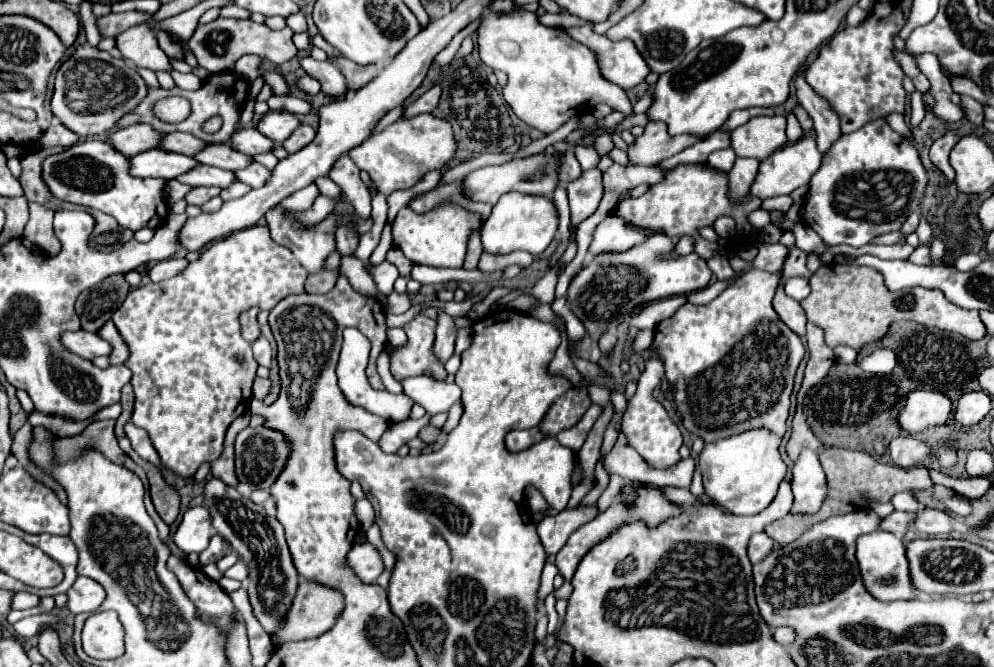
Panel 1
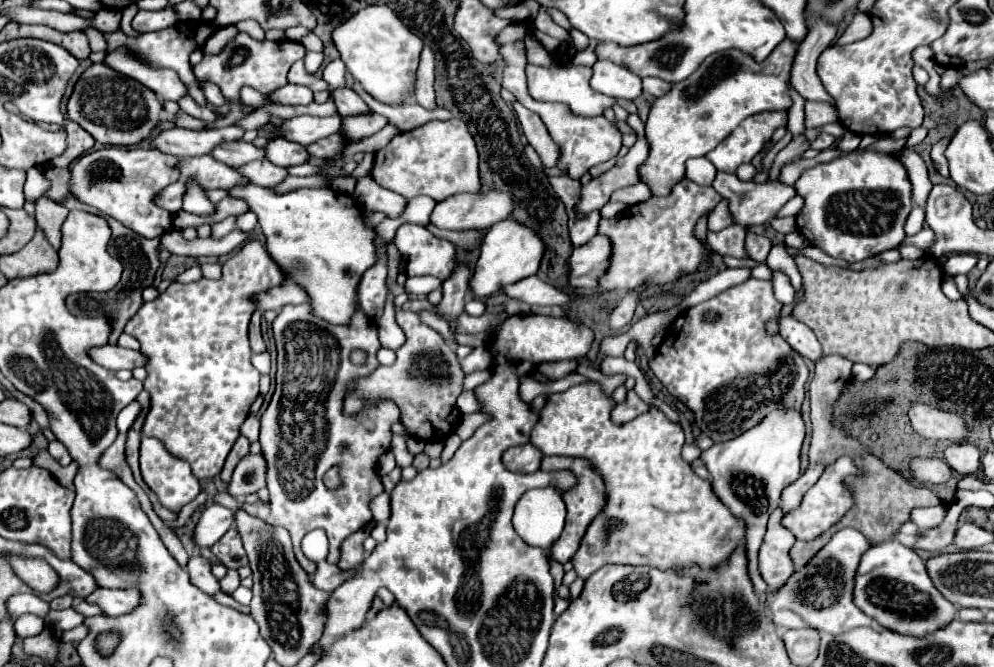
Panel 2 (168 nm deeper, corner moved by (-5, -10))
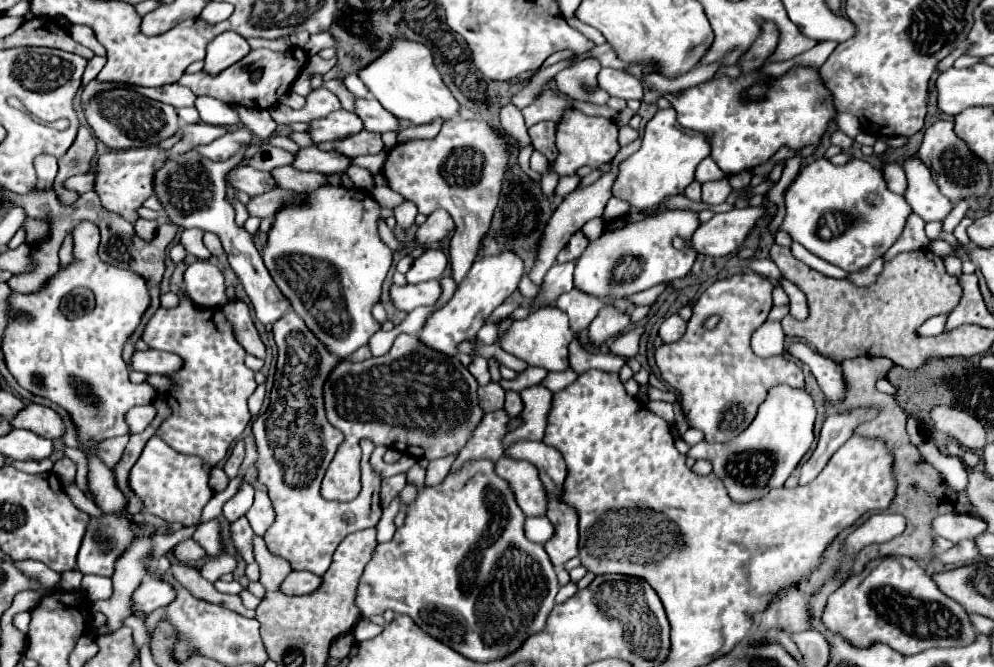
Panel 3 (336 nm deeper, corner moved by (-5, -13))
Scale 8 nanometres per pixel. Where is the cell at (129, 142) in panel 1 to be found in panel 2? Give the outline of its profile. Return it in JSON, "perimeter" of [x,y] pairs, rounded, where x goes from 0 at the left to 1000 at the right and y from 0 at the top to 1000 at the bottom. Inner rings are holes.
{"perimeter":[[[230,187],[224,193],[210,196],[188,196],[188,193],[166,193],[154,208],[148,208],[152,223],[158,223],[174,235],[194,235],[208,232],[222,211],[238,211],[246,199],[240,187]]]}

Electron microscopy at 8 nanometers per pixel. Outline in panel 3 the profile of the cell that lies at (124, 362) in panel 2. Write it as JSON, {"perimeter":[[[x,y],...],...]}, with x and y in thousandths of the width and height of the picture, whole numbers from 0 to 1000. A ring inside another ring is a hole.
{"perimeter":[[[148,525],[148,528],[136,528],[134,534],[134,555],[142,555],[146,561],[164,561],[170,564],[178,555],[182,555],[184,543],[178,531],[162,528],[162,525]]]}

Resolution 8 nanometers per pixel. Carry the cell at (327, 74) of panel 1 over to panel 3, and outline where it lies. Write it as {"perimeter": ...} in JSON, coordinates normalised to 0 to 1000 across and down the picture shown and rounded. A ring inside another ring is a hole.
{"perimeter":[[[361,147],[357,153],[357,168],[359,174],[365,180],[367,195],[371,198],[401,198],[401,177],[397,177],[395,171],[391,171],[379,150],[367,150]]]}

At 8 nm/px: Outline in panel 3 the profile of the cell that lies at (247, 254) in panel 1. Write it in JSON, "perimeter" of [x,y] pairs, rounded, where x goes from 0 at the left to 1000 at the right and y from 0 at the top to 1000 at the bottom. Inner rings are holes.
{"perimeter":[[[182,447],[182,456],[178,462],[160,462],[156,468],[156,474],[152,477],[152,483],[146,492],[144,510],[156,525],[168,525],[186,540],[186,549],[182,555],[178,555],[176,561],[172,561],[176,582],[170,588],[172,591],[170,600],[178,603],[178,609],[174,609],[174,621],[162,636],[162,642],[158,645],[158,654],[164,657],[174,675],[178,675],[182,681],[202,684],[204,693],[210,699],[220,696],[228,684],[232,666],[248,642],[248,636],[253,630],[253,621],[248,615],[248,597],[259,582],[259,573],[255,567],[257,558],[246,549],[246,543],[244,543],[246,525],[242,525],[242,516],[236,510],[232,486],[226,480],[226,474],[220,462],[202,465],[190,447]]]}

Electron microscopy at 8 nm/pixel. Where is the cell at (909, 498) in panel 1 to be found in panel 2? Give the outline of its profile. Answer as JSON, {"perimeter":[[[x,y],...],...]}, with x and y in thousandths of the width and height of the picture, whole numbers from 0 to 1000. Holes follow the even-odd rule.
{"perimeter":[[[947,754],[947,757],[941,757],[941,760],[923,760],[916,766],[916,781],[927,793],[937,793],[937,790],[943,790],[949,775],[951,775],[951,766],[953,766],[953,757]]]}

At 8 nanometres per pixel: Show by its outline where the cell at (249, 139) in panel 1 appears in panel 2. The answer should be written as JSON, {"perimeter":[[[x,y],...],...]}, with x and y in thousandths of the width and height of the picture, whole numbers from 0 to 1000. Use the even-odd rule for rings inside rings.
{"perimeter":[[[283,205],[273,208],[273,211],[265,220],[265,226],[267,226],[267,238],[271,238],[273,244],[279,244],[281,250],[293,250],[295,244],[297,244],[297,247],[307,244],[309,235],[311,235],[305,217],[287,211],[287,208],[283,208]]]}

